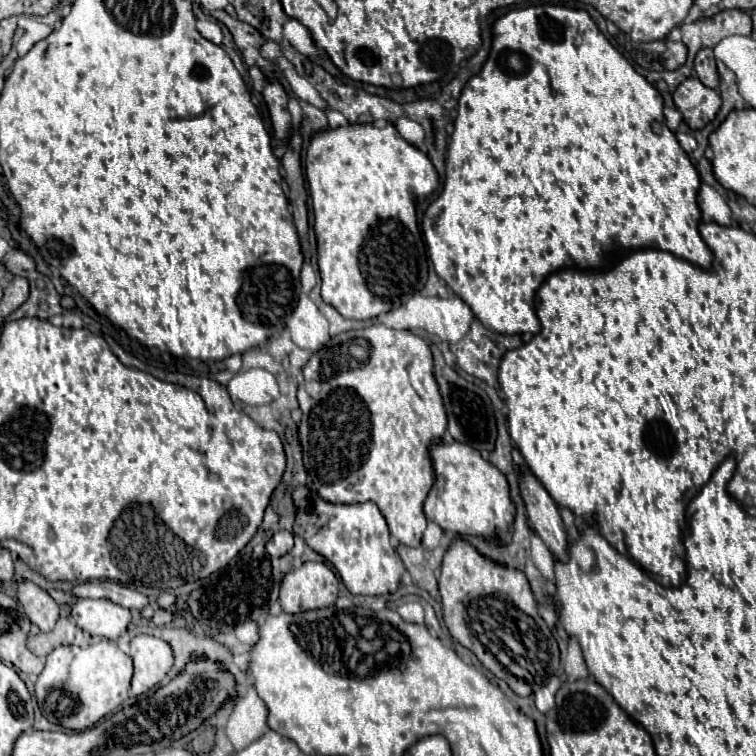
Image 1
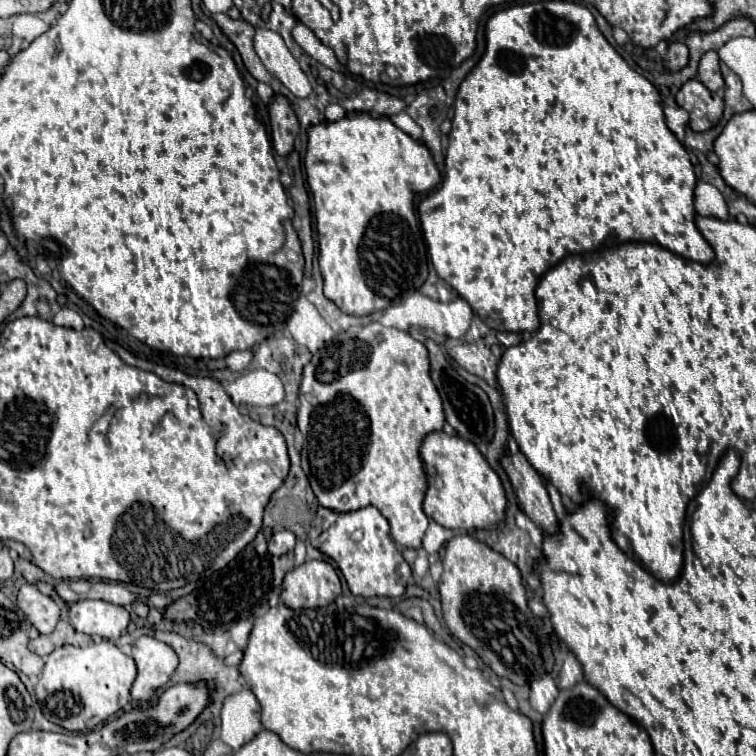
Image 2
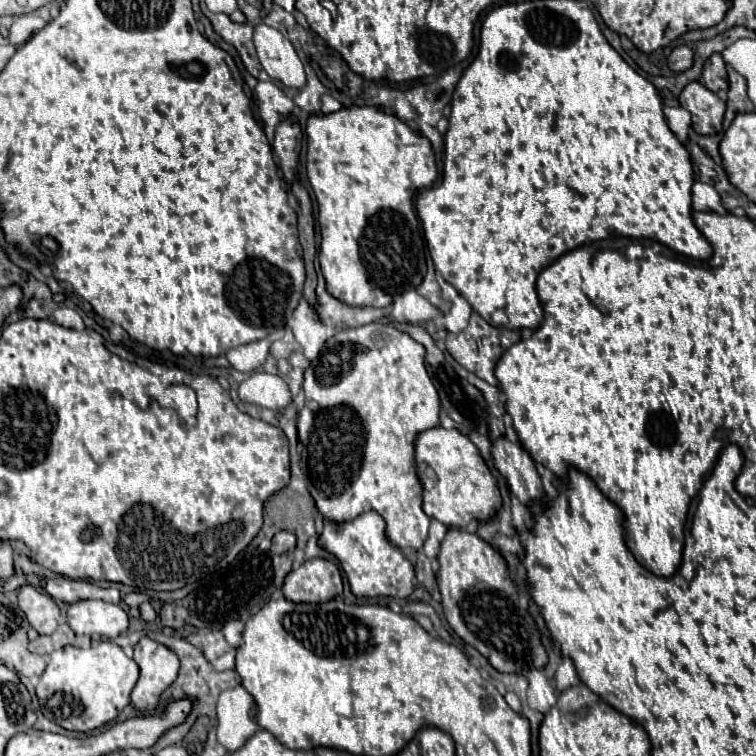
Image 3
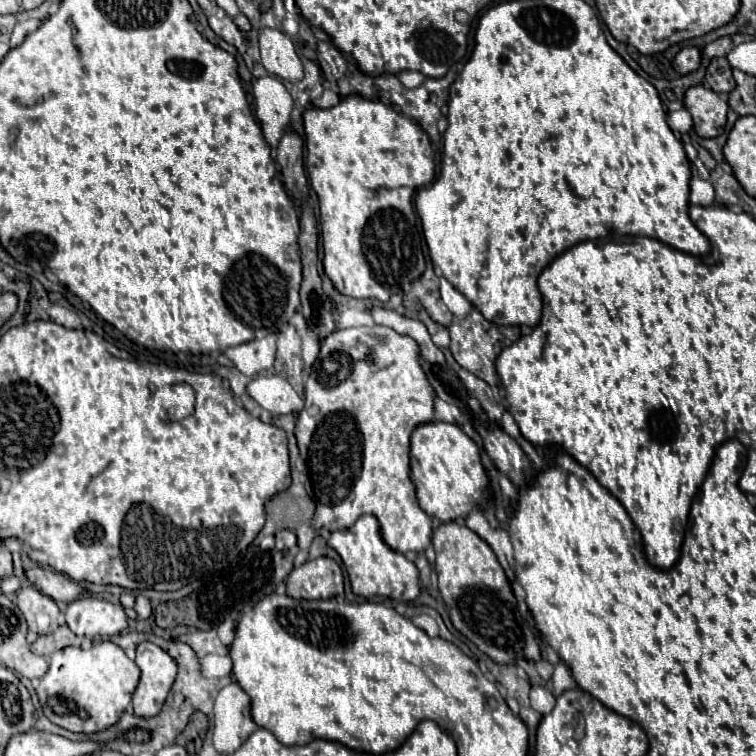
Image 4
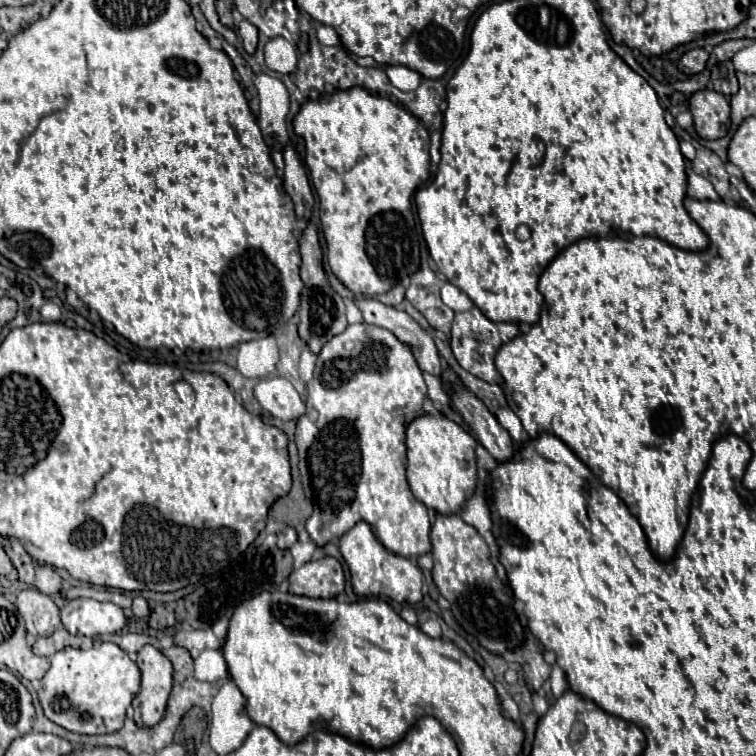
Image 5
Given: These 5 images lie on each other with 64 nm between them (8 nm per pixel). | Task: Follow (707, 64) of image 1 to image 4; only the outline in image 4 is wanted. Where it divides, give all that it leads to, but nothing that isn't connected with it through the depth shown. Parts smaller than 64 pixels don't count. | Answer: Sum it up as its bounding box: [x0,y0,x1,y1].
[706,58,736,92]

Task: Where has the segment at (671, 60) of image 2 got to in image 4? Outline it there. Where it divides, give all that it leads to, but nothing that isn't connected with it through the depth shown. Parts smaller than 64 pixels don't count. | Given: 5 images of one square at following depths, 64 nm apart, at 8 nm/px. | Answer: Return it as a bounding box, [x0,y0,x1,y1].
[672,46,700,74]

